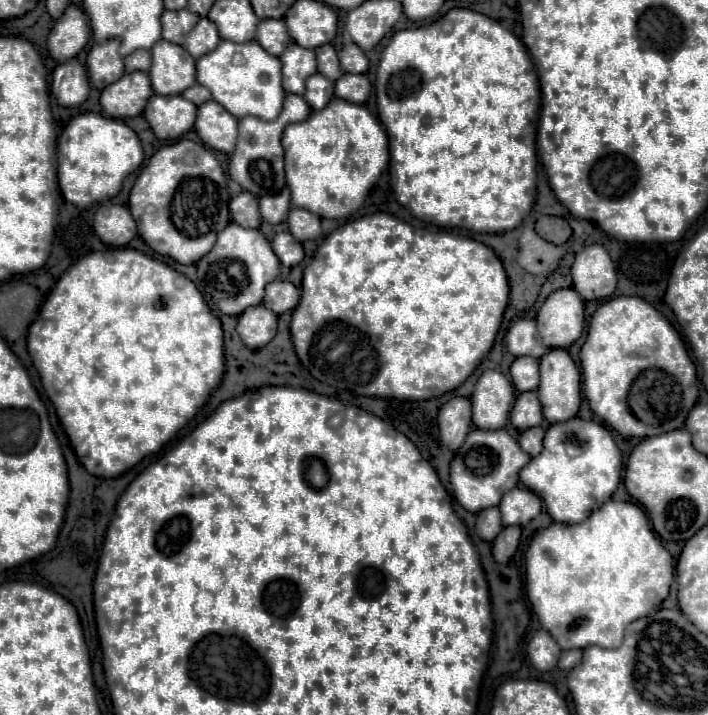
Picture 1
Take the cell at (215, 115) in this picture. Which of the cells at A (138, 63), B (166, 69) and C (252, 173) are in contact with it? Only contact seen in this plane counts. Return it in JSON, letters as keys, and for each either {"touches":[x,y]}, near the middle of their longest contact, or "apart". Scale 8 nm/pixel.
{"A":"apart","B":"apart","C":{"touches":[237,138]}}

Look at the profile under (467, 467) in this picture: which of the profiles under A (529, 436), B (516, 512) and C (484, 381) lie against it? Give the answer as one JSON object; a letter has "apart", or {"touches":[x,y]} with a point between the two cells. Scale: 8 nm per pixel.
{"A":{"touches":[523,449]},"B":{"touches":[504,494]},"C":{"touches":[488,429]}}

